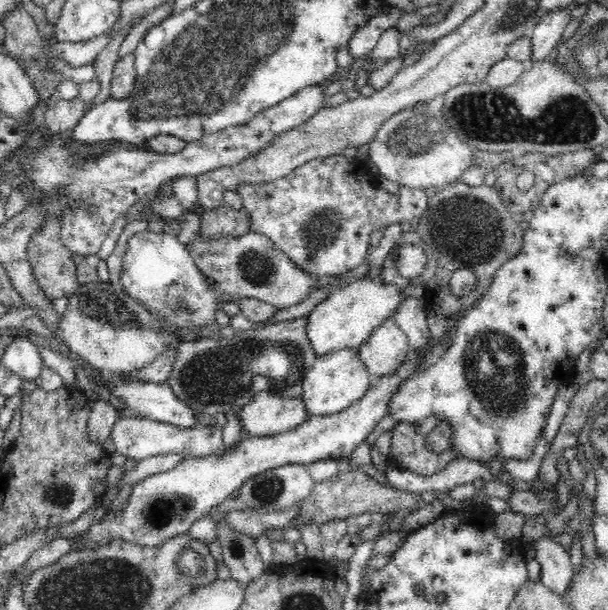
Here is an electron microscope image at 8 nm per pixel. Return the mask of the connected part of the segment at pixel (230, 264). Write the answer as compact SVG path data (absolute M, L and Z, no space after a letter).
M248 232L243 236L232 238L212 238L212 240L203 240L200 235L196 240L190 242L187 251L195 260L198 268L217 284L220 293L226 292L232 298L257 298L266 304L279 309L286 309L295 304L300 304L316 288L316 280L310 276L304 269L298 268L290 257L282 252L268 236Z

